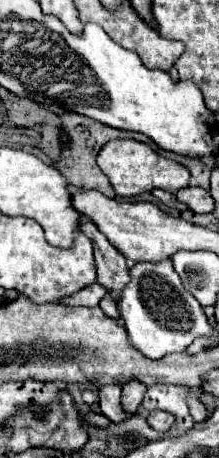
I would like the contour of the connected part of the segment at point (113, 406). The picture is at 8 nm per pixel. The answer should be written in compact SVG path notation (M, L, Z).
M105 385L99 389L99 405L107 419L113 423L121 423L131 417L131 413L125 413L121 409L121 385Z

